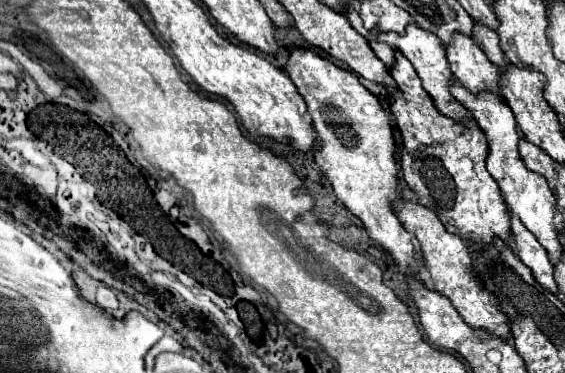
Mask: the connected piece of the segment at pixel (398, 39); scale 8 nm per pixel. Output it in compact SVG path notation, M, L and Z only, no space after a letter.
M416 23L408 25L404 35L396 35L396 33L382 33L382 35L380 35L380 33L372 33L372 31L370 31L370 35L372 35L376 41L382 41L382 43L388 43L388 45L396 47L396 49L412 63L412 67L416 69L416 73L418 73L418 77L420 77L420 81L422 81L424 91L432 97L436 109L438 109L442 115L448 115L450 119L456 119L456 121L466 121L466 119L468 119L468 111L466 111L460 103L456 103L456 99L454 99L452 93L450 93L450 85L452 85L454 77L452 77L452 71L450 71L450 67L448 67L444 47L440 45L440 39L436 39L436 35L432 35L432 33L424 31L424 29L420 29Z

